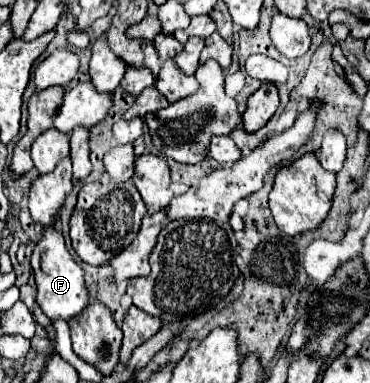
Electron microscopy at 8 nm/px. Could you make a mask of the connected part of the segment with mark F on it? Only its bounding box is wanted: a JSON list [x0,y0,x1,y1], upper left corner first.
[32,226,88,320]

